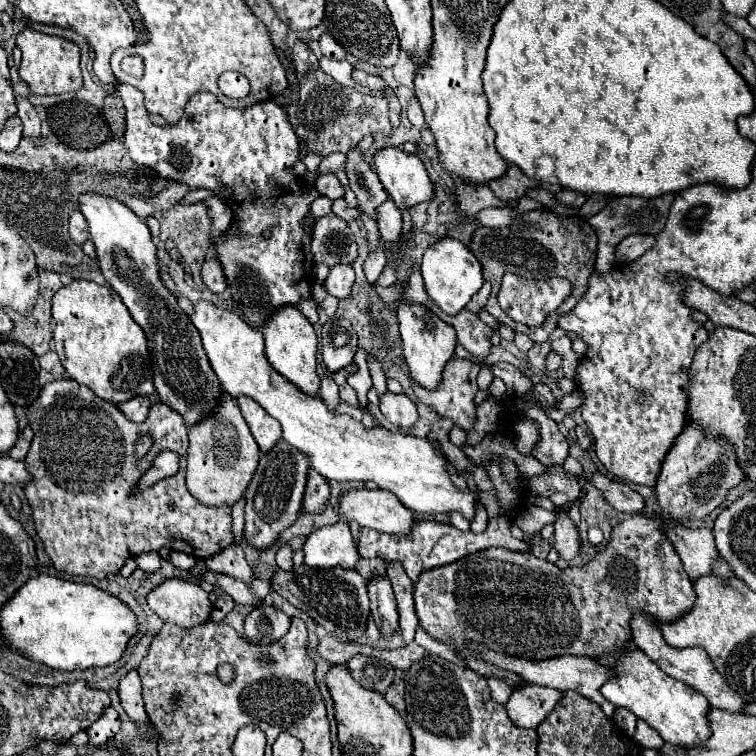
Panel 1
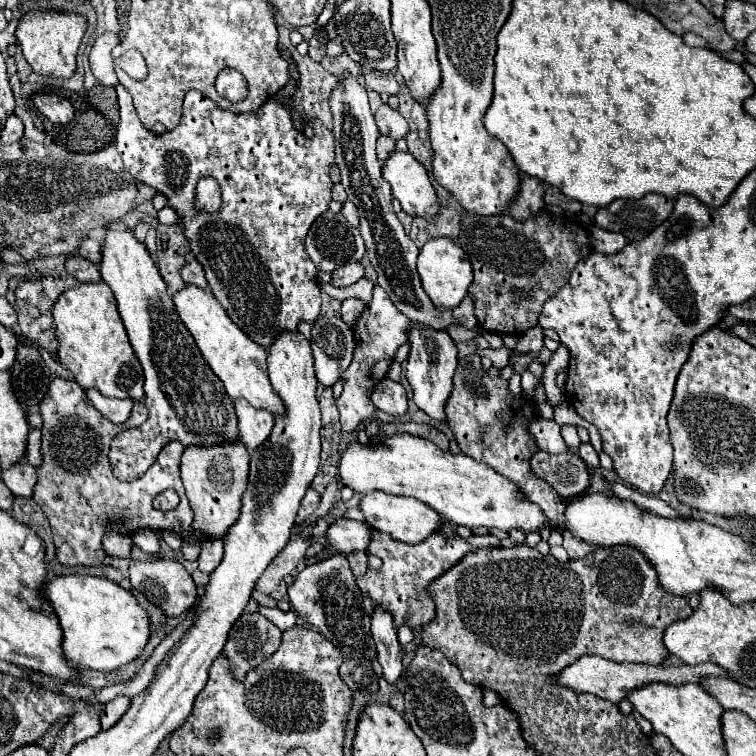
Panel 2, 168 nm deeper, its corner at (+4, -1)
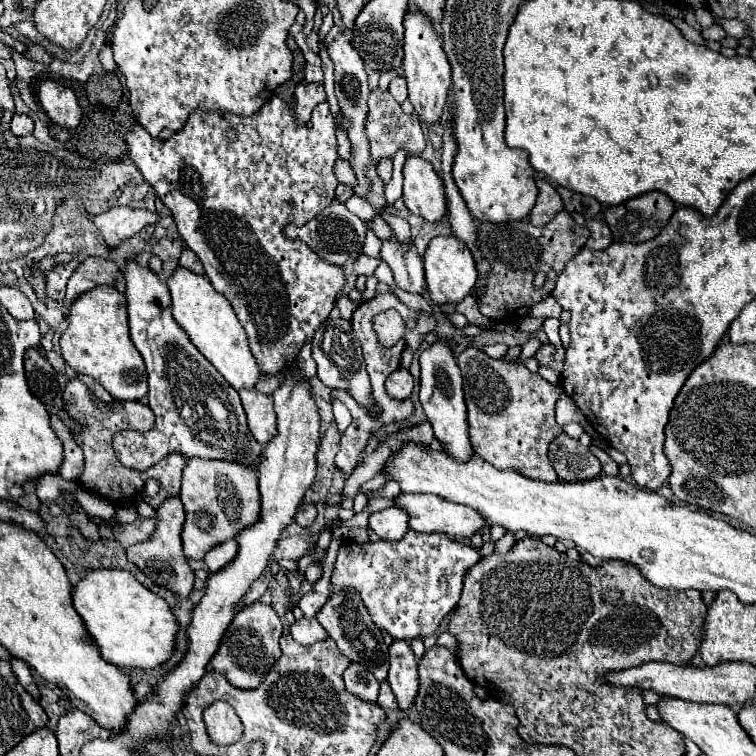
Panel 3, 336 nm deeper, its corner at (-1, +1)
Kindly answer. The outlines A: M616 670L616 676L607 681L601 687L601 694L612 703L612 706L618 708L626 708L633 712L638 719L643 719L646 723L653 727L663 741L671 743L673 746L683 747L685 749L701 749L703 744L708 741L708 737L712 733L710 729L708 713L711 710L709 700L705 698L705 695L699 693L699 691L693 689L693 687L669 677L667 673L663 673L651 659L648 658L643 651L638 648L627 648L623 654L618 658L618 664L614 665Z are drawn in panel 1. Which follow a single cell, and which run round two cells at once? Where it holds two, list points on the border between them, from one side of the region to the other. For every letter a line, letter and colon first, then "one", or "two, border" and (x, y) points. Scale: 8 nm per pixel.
A: one

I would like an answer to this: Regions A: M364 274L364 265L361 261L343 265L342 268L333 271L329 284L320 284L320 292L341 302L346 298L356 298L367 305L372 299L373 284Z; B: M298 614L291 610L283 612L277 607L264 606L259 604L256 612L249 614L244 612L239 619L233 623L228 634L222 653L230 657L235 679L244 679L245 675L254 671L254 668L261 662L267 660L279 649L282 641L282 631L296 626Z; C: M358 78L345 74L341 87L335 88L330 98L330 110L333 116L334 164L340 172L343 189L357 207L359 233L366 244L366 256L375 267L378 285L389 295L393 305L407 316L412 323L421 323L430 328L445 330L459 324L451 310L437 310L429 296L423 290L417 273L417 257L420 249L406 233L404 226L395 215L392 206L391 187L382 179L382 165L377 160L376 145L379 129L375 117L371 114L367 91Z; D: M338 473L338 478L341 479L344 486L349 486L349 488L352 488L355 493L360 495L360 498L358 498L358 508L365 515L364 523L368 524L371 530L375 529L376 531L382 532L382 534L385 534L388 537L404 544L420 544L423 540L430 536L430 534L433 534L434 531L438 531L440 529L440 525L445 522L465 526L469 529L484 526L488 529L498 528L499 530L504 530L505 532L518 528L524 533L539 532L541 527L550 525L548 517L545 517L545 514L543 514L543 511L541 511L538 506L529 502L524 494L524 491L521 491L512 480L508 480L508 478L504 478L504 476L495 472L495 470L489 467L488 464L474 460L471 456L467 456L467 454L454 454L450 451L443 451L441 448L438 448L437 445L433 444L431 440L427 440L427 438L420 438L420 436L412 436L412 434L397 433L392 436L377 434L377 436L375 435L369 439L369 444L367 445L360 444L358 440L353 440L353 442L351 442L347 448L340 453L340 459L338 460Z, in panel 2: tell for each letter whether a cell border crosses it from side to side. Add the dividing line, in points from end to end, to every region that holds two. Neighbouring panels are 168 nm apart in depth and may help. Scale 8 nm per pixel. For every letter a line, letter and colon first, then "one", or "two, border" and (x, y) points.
A: two, border (363, 277), (351, 285), (341, 288), (329, 283)
B: two, border (256, 612), (258, 611), (272, 621), (281, 631)
C: one
D: two, border (360, 495), (372, 489), (381, 489), (395, 495), (412, 497), (430, 507), (445, 521)

